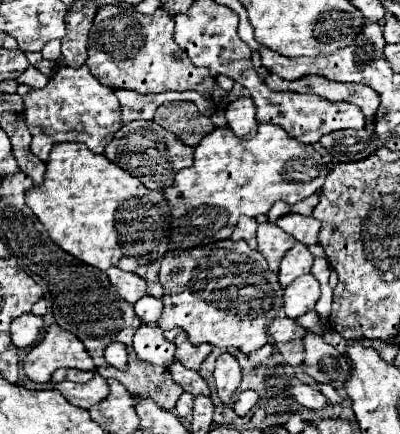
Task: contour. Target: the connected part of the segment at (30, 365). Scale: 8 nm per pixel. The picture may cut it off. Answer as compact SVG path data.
M53 323L45 337L25 355L23 369L25 375L35 383L49 383L51 375L59 367L75 367L91 371L95 365L87 355L87 349L75 335Z

